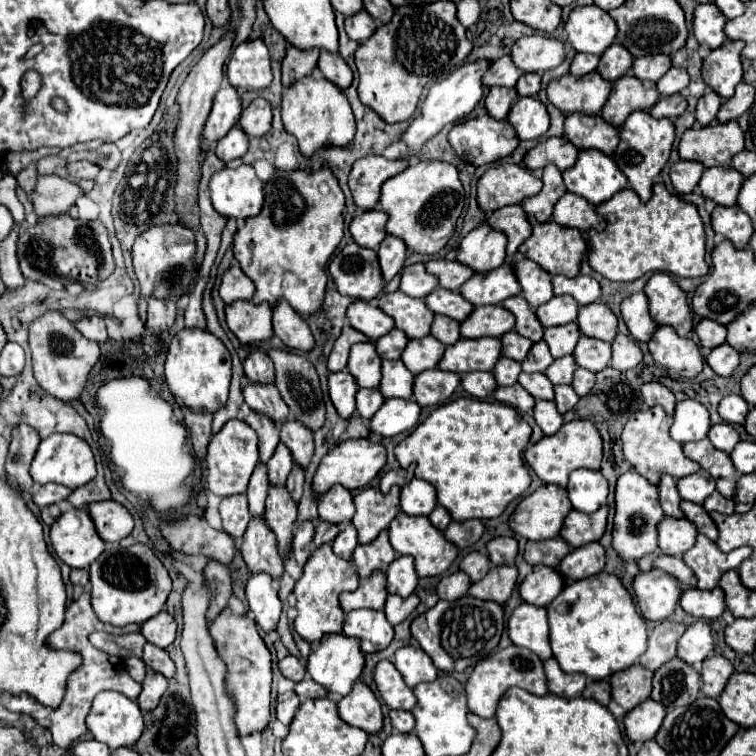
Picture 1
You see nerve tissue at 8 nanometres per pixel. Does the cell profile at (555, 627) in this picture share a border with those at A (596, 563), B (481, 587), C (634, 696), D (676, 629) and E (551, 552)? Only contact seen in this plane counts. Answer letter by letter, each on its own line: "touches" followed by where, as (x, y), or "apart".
A: touches (586, 577)
B: apart
C: touches (622, 670)
D: touches (645, 650)
E: apart

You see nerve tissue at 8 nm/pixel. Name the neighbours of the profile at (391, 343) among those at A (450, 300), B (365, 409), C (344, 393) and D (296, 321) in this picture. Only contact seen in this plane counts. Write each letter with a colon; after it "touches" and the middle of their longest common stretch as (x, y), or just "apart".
A: apart
B: apart
C: apart
D: apart

